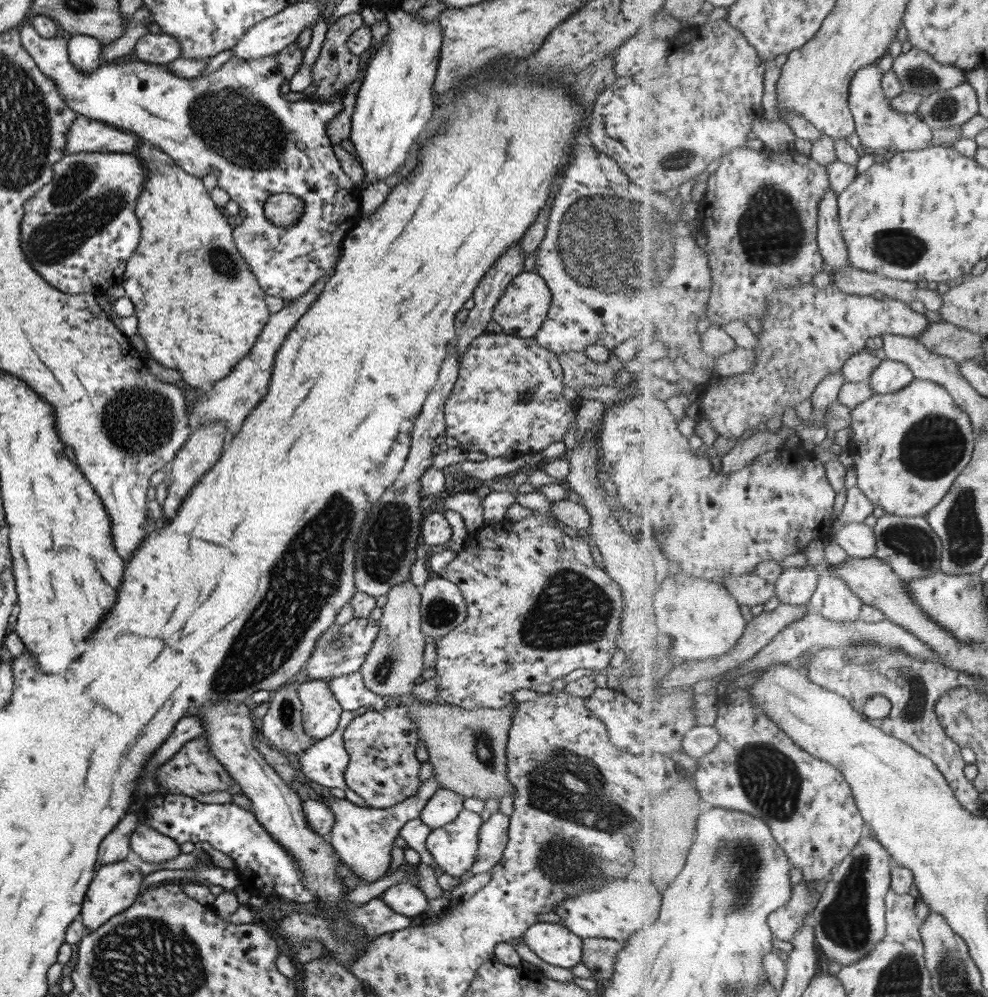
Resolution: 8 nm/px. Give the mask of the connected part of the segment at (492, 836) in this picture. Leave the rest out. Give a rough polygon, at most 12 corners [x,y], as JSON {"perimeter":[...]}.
{"perimeter":[[498,810],[481,823],[475,860],[465,877],[498,862],[509,817]]}

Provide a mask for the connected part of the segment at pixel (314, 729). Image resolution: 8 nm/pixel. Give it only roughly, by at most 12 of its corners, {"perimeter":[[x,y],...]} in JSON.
{"perimeter":[[323,680],[296,690],[303,733],[329,737],[342,708]]}

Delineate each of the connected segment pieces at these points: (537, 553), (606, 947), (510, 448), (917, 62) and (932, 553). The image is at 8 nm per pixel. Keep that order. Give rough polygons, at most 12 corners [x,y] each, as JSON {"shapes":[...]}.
{"shapes":[[[531,510],[436,576],[466,618],[436,694],[513,692],[618,662],[622,594],[585,536]],[[582,939],[580,963],[609,979],[623,943]],[[484,331],[443,405],[487,457],[563,441],[575,411],[557,357]],[[915,48],[894,59],[904,92],[931,96],[967,83],[966,69]],[[926,517],[877,519],[875,556],[905,581],[941,571]]]}

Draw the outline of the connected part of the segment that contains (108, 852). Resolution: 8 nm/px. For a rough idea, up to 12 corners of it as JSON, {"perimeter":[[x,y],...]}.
{"perimeter":[[125,813],[99,843],[101,866],[124,860],[140,814]]}

